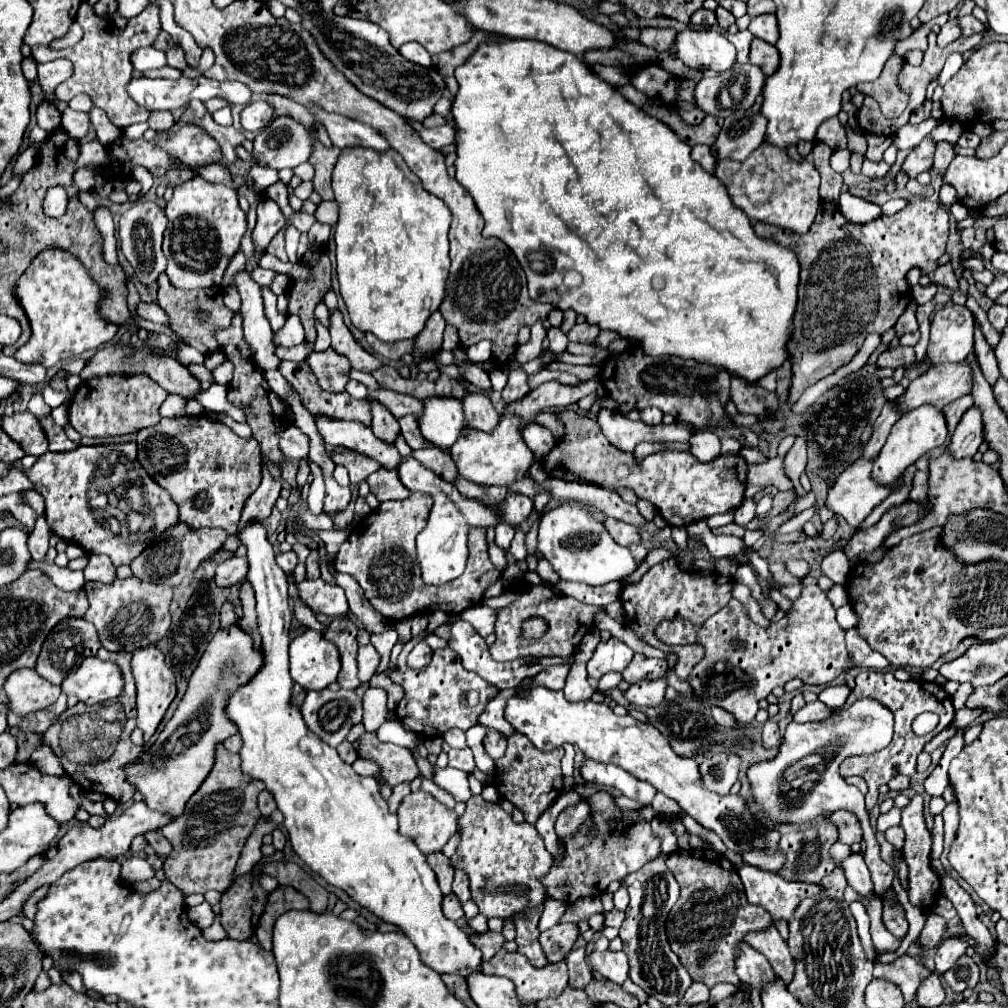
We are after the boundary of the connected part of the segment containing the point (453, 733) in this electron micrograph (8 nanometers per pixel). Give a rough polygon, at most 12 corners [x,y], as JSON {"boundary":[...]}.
{"boundary":[[449,729],[443,739],[449,747],[465,747],[465,731]]}

